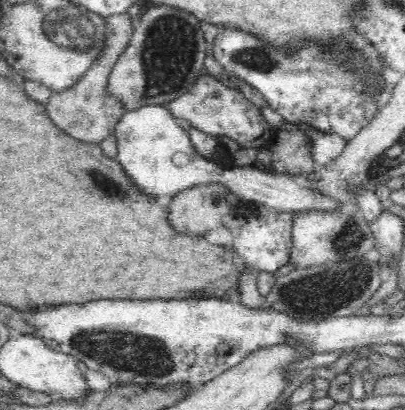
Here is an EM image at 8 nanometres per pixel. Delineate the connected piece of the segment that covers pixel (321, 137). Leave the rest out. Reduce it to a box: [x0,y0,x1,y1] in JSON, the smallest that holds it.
[303,125,348,166]

